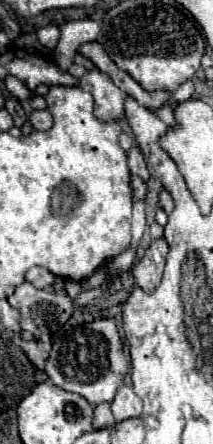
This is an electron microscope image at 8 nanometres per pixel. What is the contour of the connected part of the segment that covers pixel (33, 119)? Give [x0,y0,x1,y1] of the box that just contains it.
[30,109,52,131]

